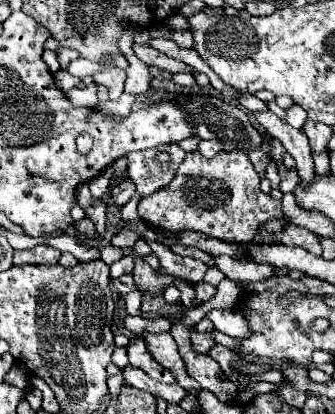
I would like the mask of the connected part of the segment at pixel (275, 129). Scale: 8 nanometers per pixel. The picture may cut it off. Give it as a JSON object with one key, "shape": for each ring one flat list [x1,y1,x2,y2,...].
{"shape":[[271,110,269,112,255,112,257,122,265,128,265,132,273,138,277,138,285,150,295,158,297,162,297,170,299,176,305,180,305,184,309,184,309,180,313,180,313,158,311,158,311,148,309,148,309,140,301,130,291,128,289,124,285,124,283,120,279,120]]}

